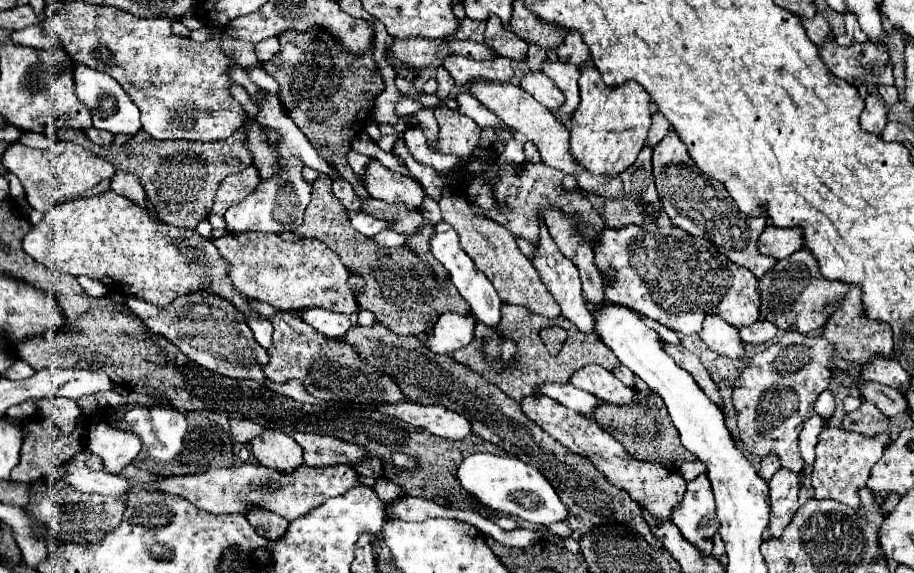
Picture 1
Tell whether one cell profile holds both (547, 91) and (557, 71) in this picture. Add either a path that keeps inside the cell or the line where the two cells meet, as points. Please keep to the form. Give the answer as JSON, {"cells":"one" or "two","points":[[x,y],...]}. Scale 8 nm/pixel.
{"cells":"two","points":[[540,71],[544,72],[557,85],[557,88],[561,90],[561,92],[565,95],[565,103],[557,111],[554,111]]}

